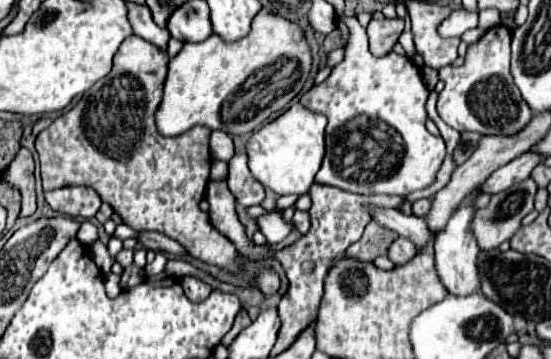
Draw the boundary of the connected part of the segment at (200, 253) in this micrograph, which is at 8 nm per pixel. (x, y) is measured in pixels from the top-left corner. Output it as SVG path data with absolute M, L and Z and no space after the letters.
M138 35L128 37L114 55L112 71L36 137L42 187L44 191L68 185L92 187L124 225L164 233L202 263L240 275L244 265L236 247L212 227L208 213L198 207L210 175L208 139L212 131L196 125L178 137L164 137L156 129L154 113L162 101L166 71L164 51Z

